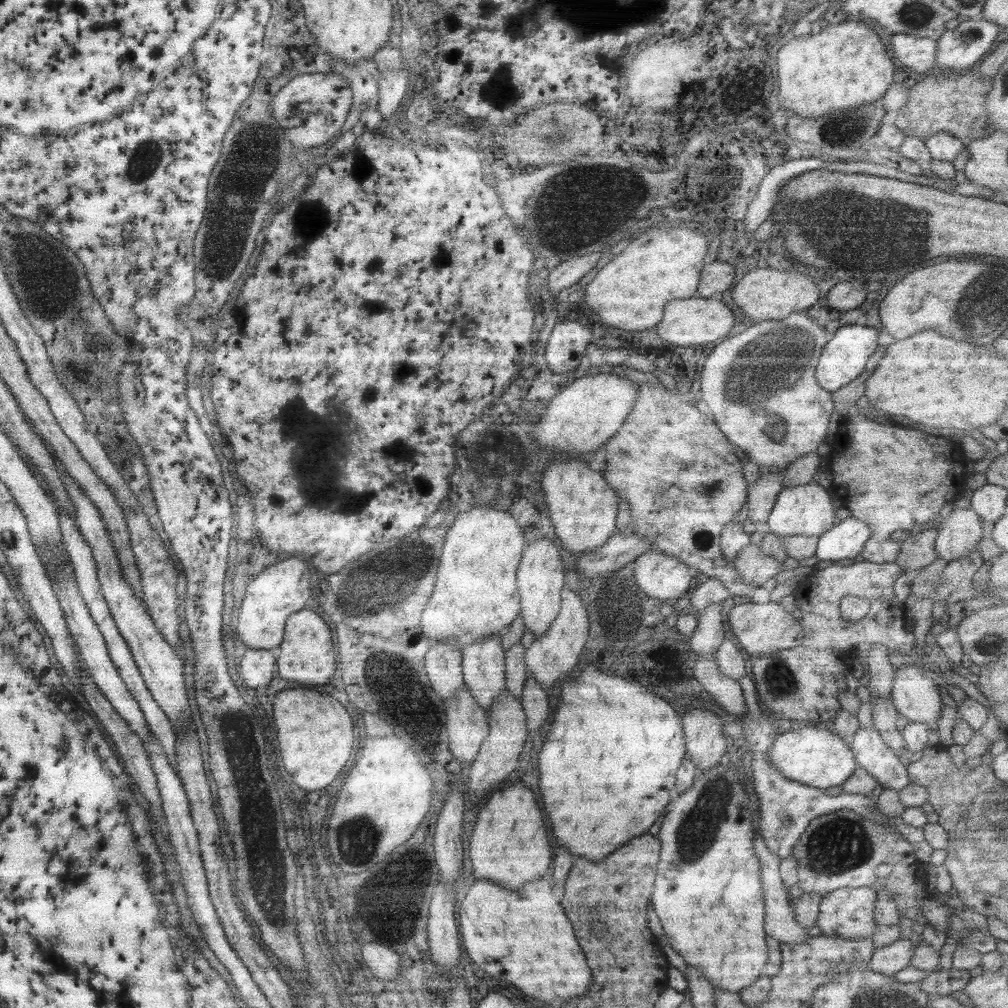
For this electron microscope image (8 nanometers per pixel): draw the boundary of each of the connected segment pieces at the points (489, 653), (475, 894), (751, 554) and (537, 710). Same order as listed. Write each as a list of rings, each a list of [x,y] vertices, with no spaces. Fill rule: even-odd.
[[[498,634],[491,635],[459,648],[462,684],[485,712],[492,700],[506,690],[504,650],[499,638]]]
[[[547,876],[537,878],[535,882],[527,882],[525,886],[515,888],[513,892],[503,890],[485,880],[473,882],[462,902],[459,902],[457,924],[462,940],[460,944],[477,968],[481,968],[493,978],[503,978],[505,982],[519,988],[525,996],[531,996],[545,1004],[557,1000],[563,1005],[563,1002],[569,1001],[569,998],[579,997],[587,991],[591,984],[591,972],[583,960],[582,950],[577,946],[577,940],[571,932],[570,921],[563,913],[560,901],[555,902],[555,898],[551,896],[551,880],[545,878]]]
[[[749,543],[739,551],[732,562],[733,569],[745,582],[765,582],[769,578],[777,577],[783,570],[782,562],[771,556],[764,555],[761,547]]]
[[[526,675],[521,696],[518,699],[523,707],[525,726],[528,728],[527,734],[533,734],[543,724],[543,720],[547,718],[549,706],[546,696],[543,687],[531,675]]]

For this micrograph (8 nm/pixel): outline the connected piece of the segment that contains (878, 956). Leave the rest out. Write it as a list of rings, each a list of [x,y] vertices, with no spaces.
[[[908,938],[894,940],[874,949],[867,965],[875,973],[893,977],[896,972],[909,964],[914,947]]]

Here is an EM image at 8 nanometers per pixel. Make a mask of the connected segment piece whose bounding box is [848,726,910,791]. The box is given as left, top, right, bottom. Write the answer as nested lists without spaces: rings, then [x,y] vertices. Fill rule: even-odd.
[[[873,726],[858,727],[848,745],[856,766],[875,778],[883,789],[898,791],[910,783],[906,764],[887,748]]]

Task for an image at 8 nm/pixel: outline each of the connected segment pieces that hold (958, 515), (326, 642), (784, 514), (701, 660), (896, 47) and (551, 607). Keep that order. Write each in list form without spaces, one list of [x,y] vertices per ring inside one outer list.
[[[953,508],[943,522],[939,522],[936,530],[936,558],[946,563],[969,555],[971,549],[976,548],[983,532],[979,516],[970,508]]]
[[[299,610],[287,617],[284,624],[283,642],[279,646],[279,654],[275,658],[275,668],[281,680],[297,682],[297,684],[325,684],[333,674],[333,644],[327,624],[311,610]]]
[[[814,481],[799,486],[783,487],[774,499],[772,510],[762,531],[780,537],[789,535],[818,537],[821,533],[829,530],[833,527],[836,509],[833,508],[831,498],[825,490]]]
[[[696,657],[694,664],[693,678],[701,684],[708,696],[711,696],[712,700],[715,700],[719,707],[728,712],[728,714],[743,718],[747,708],[737,681],[731,680],[727,675],[719,672],[716,663],[711,657]]]
[[[891,34],[889,55],[900,66],[911,68],[913,72],[926,74],[935,64],[936,42],[929,38],[915,38],[908,34]]]
[[[547,538],[533,540],[524,545],[519,564],[516,568],[516,591],[519,597],[520,617],[523,628],[537,638],[549,630],[551,621],[560,609],[560,592],[564,585],[563,564],[555,544]]]

